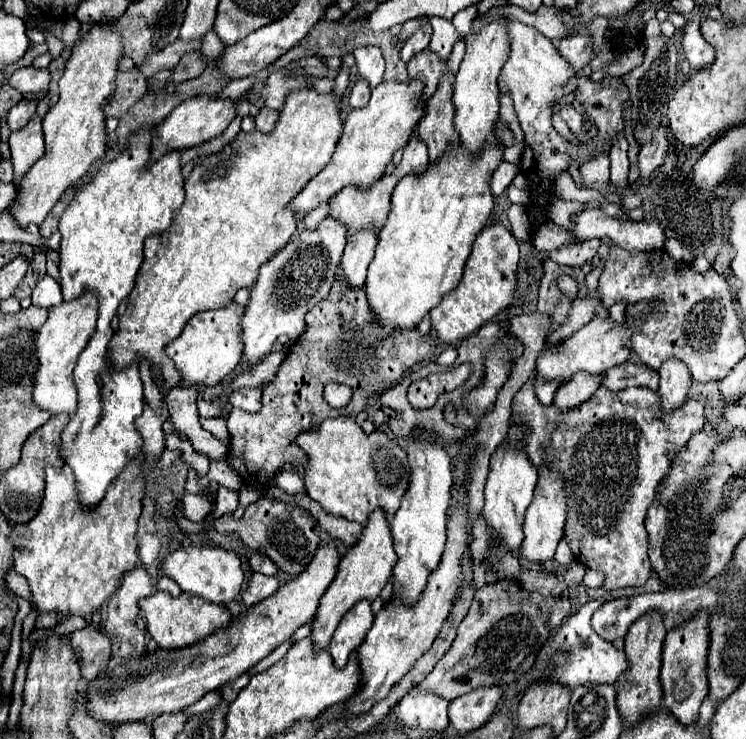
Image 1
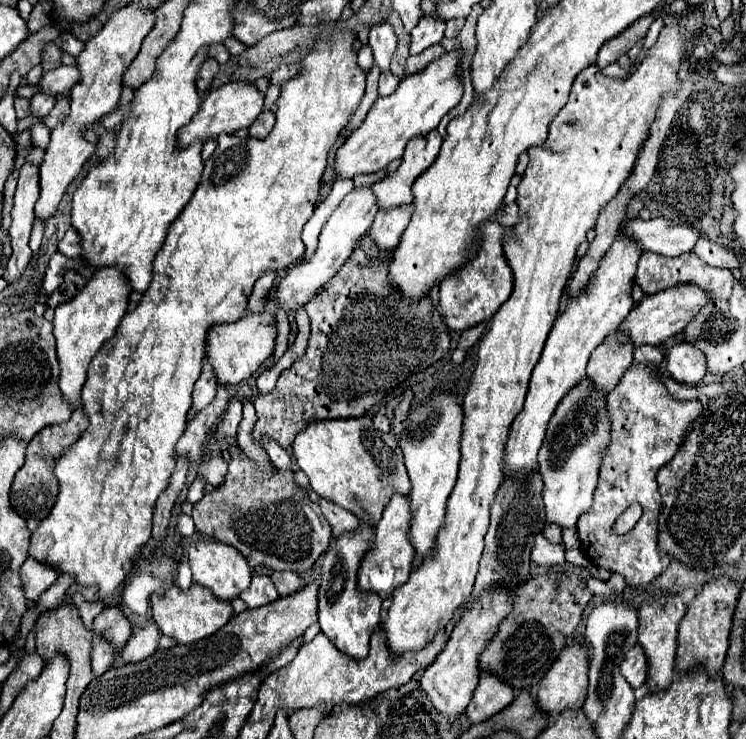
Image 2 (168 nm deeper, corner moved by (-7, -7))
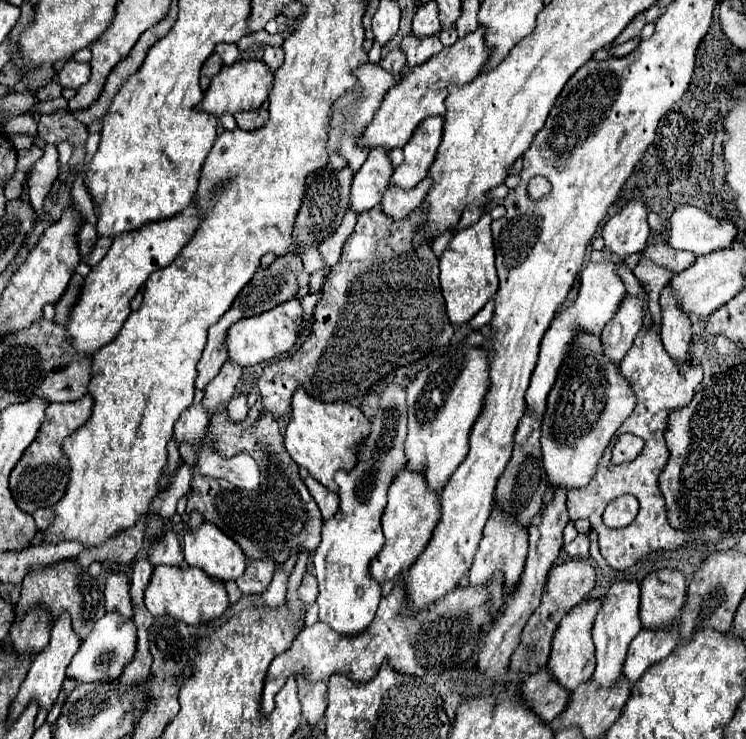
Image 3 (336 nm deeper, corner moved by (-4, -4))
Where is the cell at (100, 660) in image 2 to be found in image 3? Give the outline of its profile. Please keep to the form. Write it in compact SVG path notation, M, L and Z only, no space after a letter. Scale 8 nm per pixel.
M106 612L92 628L92 632L82 640L80 650L74 654L72 662L66 668L66 676L78 682L114 682L118 680L118 676L122 674L124 666L128 662L132 662L132 654L136 654L136 624L132 622L132 618L124 618L122 614L116 612Z

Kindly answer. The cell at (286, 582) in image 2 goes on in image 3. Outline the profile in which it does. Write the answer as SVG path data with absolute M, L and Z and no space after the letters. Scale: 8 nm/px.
M306 572L306 574L304 574L304 580L302 580L302 586L300 586L300 590L298 590L298 596L300 596L300 600L302 600L306 606L310 606L310 604L316 602L316 594L318 594L316 576L310 574L310 572Z

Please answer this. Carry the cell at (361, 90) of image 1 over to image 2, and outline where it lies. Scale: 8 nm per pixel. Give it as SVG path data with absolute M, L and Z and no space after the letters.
M383 71L379 77L379 97L391 95L399 85L399 77L395 77L391 71Z

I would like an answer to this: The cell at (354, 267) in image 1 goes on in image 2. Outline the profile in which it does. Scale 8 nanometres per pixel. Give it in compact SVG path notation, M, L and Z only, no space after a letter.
M409 205L409 207L397 207L397 209L377 213L369 229L369 237L373 239L377 249L393 251L397 247L397 241L411 219L411 211L413 207Z

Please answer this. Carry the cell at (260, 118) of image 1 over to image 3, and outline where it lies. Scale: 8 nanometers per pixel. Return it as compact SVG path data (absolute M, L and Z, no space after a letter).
M258 108L258 110L248 110L248 112L240 112L234 114L238 128L242 130L256 130L260 126L264 126L264 122L268 120L268 110L266 108Z

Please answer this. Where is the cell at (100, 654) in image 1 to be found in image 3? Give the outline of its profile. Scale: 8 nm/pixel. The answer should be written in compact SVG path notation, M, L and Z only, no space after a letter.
M112 572L108 578L106 578L106 590L104 590L104 596L106 596L106 610L116 610L120 612L122 616L130 618L132 616L132 604L130 604L130 582L128 582L128 576L124 572Z

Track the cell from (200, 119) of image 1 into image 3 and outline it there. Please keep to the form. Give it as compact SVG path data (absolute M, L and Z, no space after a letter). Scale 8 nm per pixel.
M246 60L246 62L234 62L232 66L224 66L222 72L212 78L208 92L204 94L196 110L204 110L214 116L220 116L224 112L236 114L238 110L256 110L268 98L268 90L274 82L272 78L274 78L272 70L262 60Z

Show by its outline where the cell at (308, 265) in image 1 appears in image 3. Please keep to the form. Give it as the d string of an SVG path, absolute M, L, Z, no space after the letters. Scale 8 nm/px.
M370 150L366 162L354 174L350 208L354 208L356 212L374 208L384 196L386 186L390 184L392 170L394 166L390 162L388 150Z

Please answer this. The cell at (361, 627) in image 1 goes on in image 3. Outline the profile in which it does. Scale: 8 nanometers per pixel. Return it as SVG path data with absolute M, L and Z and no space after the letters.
M388 384L380 392L380 410L372 418L372 430L360 444L358 466L350 472L338 470L334 480L340 486L338 514L322 524L322 542L312 556L314 574L318 578L320 622L326 622L338 634L360 634L374 620L382 598L380 584L368 574L368 562L382 550L384 534L380 518L386 508L390 482L406 466L404 438L406 420L406 388Z

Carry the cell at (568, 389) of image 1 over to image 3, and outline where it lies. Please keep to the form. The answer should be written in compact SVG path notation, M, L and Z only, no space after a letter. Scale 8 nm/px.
M642 288L640 296L624 296L624 306L616 310L618 314L612 316L612 322L608 322L602 330L602 344L604 352L612 362L620 362L624 354L630 350L634 336L642 328L644 318L644 306L648 302L648 292Z

